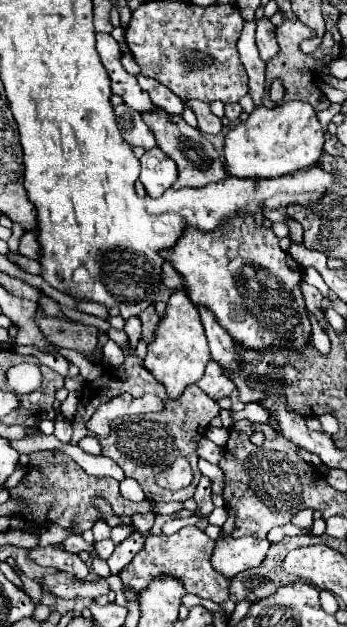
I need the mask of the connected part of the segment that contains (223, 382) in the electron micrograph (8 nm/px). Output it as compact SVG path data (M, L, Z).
M209 360L207 368L205 368L205 376L197 382L197 386L205 394L209 394L213 400L221 400L235 390L233 380L221 372L221 366L215 360Z

